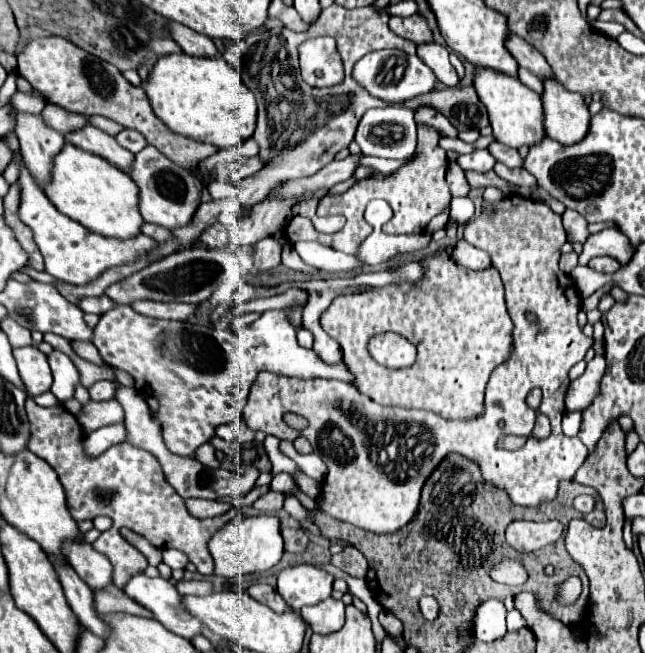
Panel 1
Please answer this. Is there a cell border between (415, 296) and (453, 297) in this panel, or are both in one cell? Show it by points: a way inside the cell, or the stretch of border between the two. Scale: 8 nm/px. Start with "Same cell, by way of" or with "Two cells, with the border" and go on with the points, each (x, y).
Same cell, by way of (434, 291)

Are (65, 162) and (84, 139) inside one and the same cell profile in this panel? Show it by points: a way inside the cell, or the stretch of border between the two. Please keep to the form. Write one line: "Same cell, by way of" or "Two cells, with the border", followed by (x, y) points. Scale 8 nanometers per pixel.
Two cells, with the border (66, 142), (70, 142), (73, 146), (81, 148), (81, 150), (91, 152), (92, 155), (100, 156), (100, 159), (105, 159), (114, 166)

